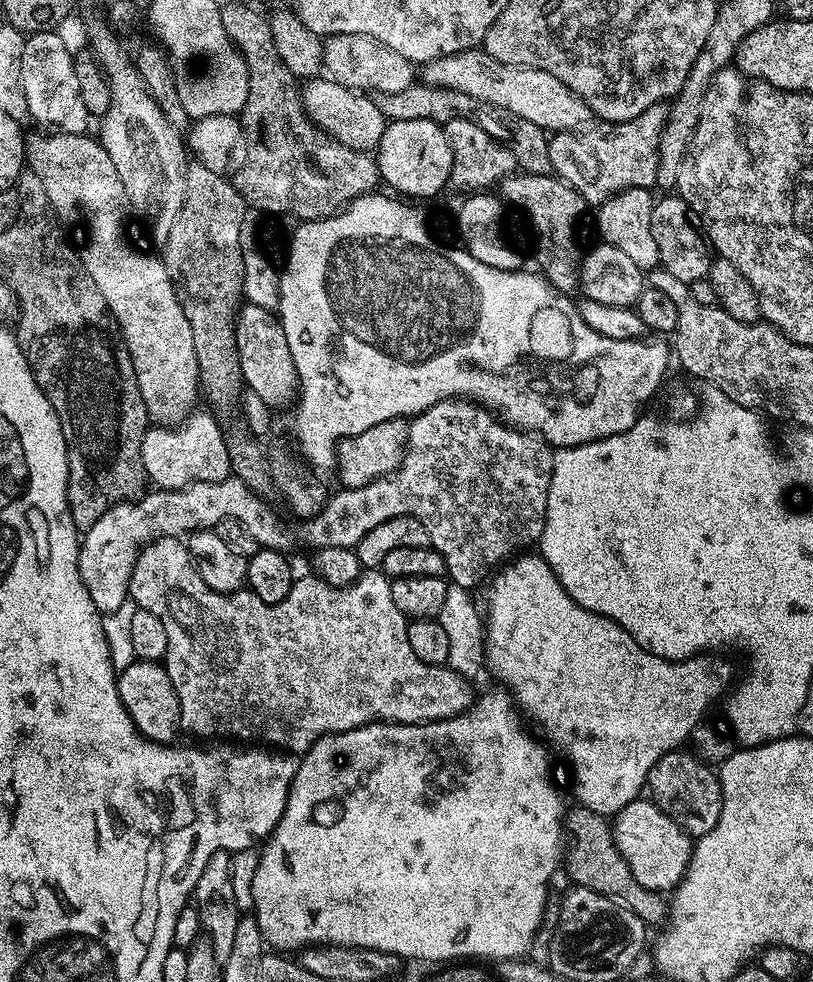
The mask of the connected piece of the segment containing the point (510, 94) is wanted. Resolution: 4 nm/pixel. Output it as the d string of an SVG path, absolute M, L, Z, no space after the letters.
M483 50L439 56L424 64L422 71L423 83L446 90L462 90L462 94L470 94L470 98L478 102L500 108L518 118L526 118L526 122L534 122L534 126L552 134L579 130L593 119L586 102L582 102L569 88L562 86L562 82L558 82L554 74L546 74L546 70L537 68L498 62L498 58L490 58L490 54Z

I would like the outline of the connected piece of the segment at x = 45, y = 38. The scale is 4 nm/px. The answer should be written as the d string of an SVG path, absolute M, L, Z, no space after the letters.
M54 30L31 33L24 41L20 80L23 82L29 115L34 120L36 118L63 132L83 135L88 130L90 117L82 103L81 91L78 90L74 64L71 49L63 45L62 38Z

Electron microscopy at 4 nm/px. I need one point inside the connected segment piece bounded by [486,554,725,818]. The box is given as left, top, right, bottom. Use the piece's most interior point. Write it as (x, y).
(612, 708)

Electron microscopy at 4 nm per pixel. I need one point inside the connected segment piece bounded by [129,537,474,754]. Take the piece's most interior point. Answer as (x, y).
(325, 659)

